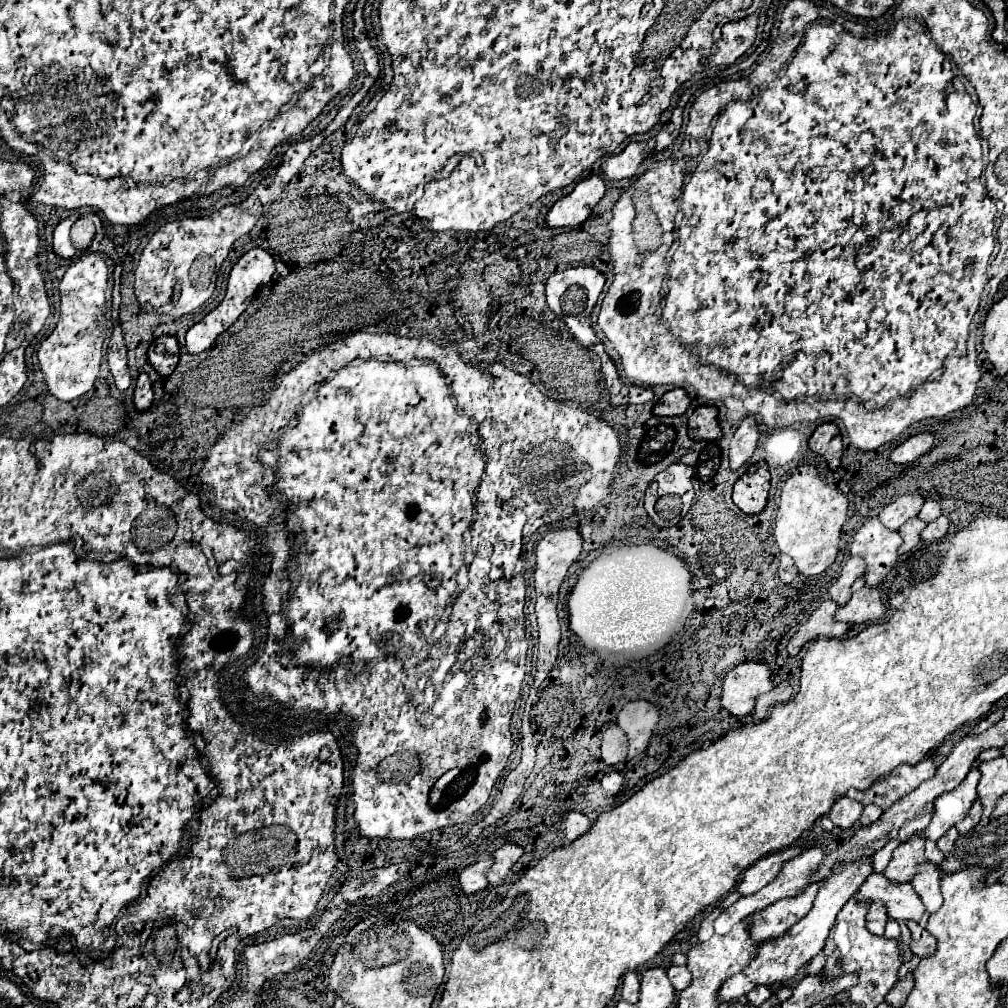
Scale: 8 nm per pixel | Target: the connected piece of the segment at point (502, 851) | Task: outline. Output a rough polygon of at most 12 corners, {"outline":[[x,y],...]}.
{"outline":[[503,844],[493,852],[489,884],[501,884],[523,848]]}

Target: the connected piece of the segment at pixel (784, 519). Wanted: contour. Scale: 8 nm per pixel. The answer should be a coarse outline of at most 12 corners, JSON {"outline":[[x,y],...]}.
{"outline":[[799,466],[773,536],[799,574],[835,562],[849,502]]}

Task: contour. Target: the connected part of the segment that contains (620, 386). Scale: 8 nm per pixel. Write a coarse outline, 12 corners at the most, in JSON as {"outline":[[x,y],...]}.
{"outline":[[605,360],[603,375],[613,405],[621,405],[630,387],[617,372],[615,363]]}

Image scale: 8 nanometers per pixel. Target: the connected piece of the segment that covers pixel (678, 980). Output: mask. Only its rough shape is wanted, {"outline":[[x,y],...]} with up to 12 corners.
{"outline":[[669,966],[667,976],[677,992],[689,986],[687,966]]}

